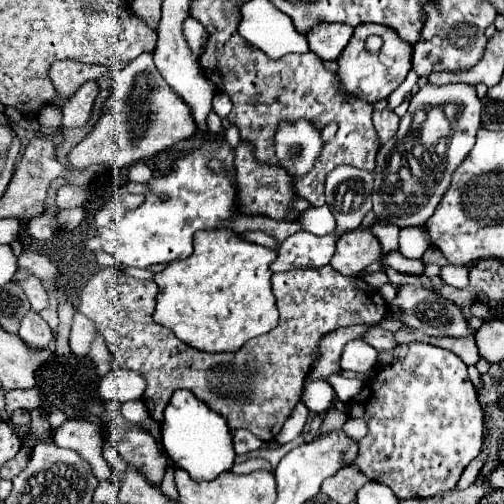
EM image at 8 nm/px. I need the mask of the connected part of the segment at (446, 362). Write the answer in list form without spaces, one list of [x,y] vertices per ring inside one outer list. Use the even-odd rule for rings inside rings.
[[[413,341],[405,359],[395,359],[389,365],[375,367],[375,375],[365,381],[361,393],[349,401],[349,417],[367,423],[367,435],[357,441],[357,457],[347,467],[363,473],[375,483],[393,489],[397,499],[433,497],[457,485],[465,467],[479,455],[483,445],[483,413],[477,401],[477,391],[467,375],[467,365],[451,351],[431,343]],[[353,405],[363,413],[353,415]]]

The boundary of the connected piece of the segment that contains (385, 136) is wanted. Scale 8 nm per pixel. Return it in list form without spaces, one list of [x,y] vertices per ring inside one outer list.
[[[383,109],[383,111],[375,111],[373,113],[373,123],[375,123],[377,135],[379,135],[379,143],[385,145],[397,133],[399,117],[391,109]]]

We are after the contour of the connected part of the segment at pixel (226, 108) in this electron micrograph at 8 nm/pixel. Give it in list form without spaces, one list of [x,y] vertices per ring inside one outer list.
[[[217,93],[215,95],[215,99],[213,99],[213,111],[217,113],[217,115],[221,115],[221,117],[227,117],[229,113],[231,113],[231,101],[229,101],[229,97],[227,97],[227,93]]]

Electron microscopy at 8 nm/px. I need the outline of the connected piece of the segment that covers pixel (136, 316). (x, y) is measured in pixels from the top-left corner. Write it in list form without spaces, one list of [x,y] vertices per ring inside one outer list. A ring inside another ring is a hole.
[[[325,265],[319,269],[295,269],[287,273],[277,273],[273,275],[271,281],[273,281],[273,295],[277,299],[277,309],[279,309],[279,325],[273,331],[245,343],[245,347],[241,347],[235,353],[201,353],[197,349],[189,349],[169,329],[157,325],[151,319],[155,309],[155,297],[159,293],[157,283],[153,279],[143,281],[143,279],[127,277],[121,269],[103,269],[97,275],[93,275],[81,291],[79,305],[75,307],[75,312],[79,309],[97,325],[119,369],[129,369],[143,375],[143,379],[147,381],[143,403],[147,405],[149,415],[155,421],[161,423],[163,409],[169,403],[173,391],[189,389],[195,393],[197,399],[217,409],[217,413],[221,413],[227,419],[231,431],[249,429],[259,439],[273,441],[275,435],[281,431],[285,419],[291,415],[293,407],[301,399],[303,377],[309,373],[309,367],[317,355],[319,339],[325,333],[335,331],[339,327],[377,325],[385,317],[387,303],[381,299],[375,287],[369,287],[359,277],[345,277],[339,271],[335,271],[331,265]]]

